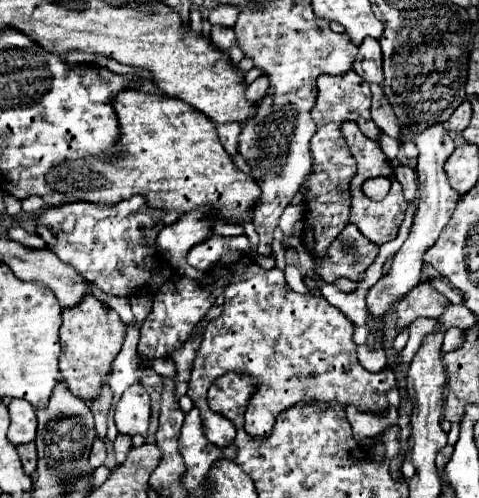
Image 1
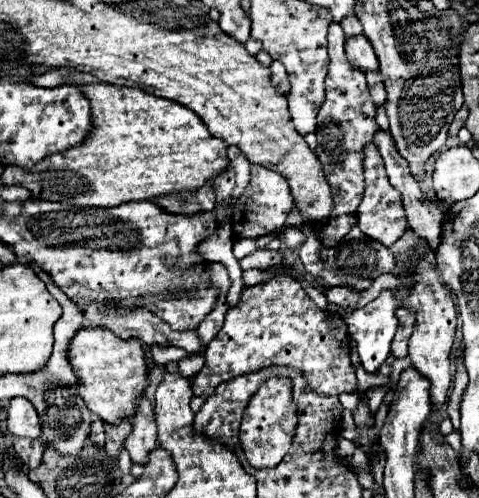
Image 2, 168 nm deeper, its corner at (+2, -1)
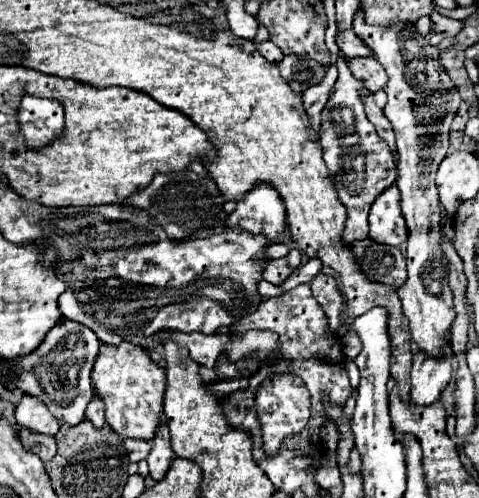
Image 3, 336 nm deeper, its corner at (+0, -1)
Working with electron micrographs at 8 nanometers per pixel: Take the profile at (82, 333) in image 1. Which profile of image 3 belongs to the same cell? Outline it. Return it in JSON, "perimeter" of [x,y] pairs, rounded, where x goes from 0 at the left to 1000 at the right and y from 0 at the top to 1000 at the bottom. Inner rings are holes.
{"perimeter":[[[255,687],[251,695],[213,691],[192,743],[192,767],[205,795],[221,811],[221,847],[238,867],[246,867],[255,880],[317,884],[326,855],[338,847],[347,743],[317,727],[296,695],[267,687]]]}

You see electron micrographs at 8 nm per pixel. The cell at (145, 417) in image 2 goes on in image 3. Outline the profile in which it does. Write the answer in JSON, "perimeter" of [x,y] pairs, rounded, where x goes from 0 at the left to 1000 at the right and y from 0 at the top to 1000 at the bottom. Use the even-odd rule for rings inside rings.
{"perimeter":[[[334,851],[326,880],[313,888],[317,892],[317,908],[305,920],[309,936],[313,936],[313,956],[330,968],[342,960],[342,952],[355,944],[359,924],[367,920],[359,896],[355,896],[355,871],[351,871],[351,855]]]}

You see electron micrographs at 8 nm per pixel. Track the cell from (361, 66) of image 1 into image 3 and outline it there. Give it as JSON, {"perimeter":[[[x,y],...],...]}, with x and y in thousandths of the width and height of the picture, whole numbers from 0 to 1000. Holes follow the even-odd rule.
{"perimeter":[[[710,64],[701,88],[722,112],[777,112],[777,100],[743,72],[743,64]]]}

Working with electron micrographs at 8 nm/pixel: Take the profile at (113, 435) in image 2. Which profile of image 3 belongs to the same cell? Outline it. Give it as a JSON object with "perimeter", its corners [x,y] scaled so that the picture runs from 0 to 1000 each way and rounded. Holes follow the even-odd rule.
{"perimeter":[[[267,880],[267,884],[259,884],[259,896],[267,904],[271,928],[301,924],[309,916],[309,904],[313,904],[313,888],[305,888],[305,884],[276,884],[276,880]]]}

